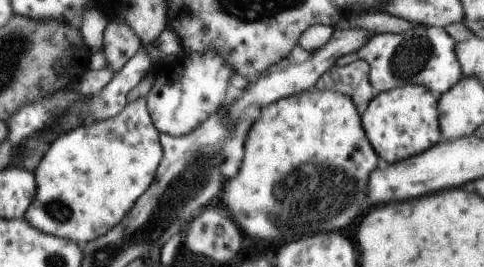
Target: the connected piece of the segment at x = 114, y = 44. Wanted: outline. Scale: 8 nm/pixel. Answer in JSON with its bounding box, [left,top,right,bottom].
[103,20,142,73]

